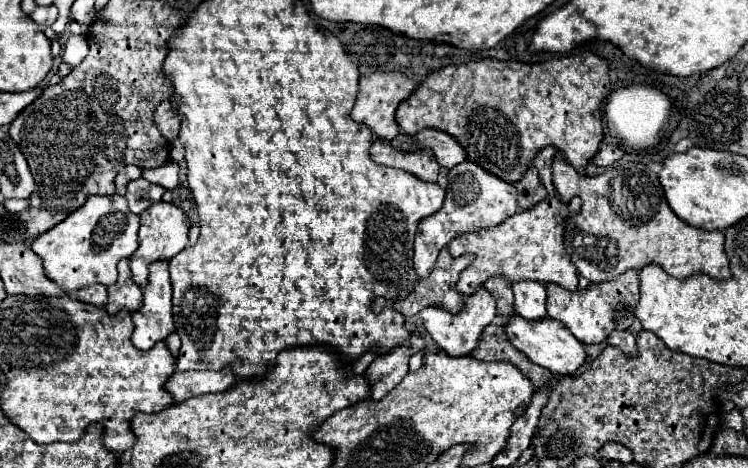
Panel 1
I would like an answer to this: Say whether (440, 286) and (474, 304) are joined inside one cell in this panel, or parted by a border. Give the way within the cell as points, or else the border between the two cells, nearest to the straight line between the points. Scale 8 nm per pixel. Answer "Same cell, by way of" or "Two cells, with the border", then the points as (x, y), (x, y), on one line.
Two cells, with the border (420, 313), (428, 306), (440, 306), (440, 308), (445, 308), (447, 311), (457, 312), (463, 308), (465, 297)

